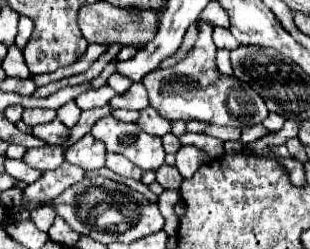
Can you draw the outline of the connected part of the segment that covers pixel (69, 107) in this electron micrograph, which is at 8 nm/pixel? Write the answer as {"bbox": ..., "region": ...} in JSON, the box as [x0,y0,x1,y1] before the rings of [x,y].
{"bbox":[56,100,80,128],"region":[[[74,100],[68,102],[68,104],[64,104],[64,106],[60,106],[56,112],[58,112],[58,118],[60,118],[68,128],[72,128],[72,126],[78,122],[78,118],[80,118],[80,110],[74,106]]]}

